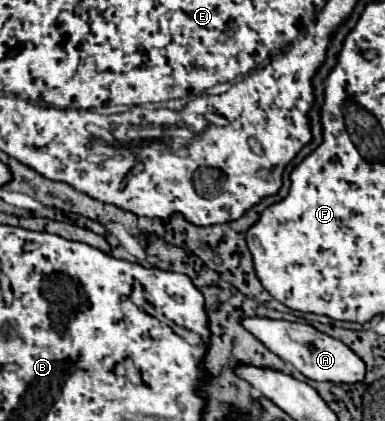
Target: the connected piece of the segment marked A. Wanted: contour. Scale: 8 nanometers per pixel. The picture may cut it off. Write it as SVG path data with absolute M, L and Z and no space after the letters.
M243 319L245 329L249 329L267 349L271 349L275 355L279 355L285 363L291 363L295 369L299 369L307 379L313 381L331 381L331 383L359 383L365 379L365 363L363 359L353 353L345 343L339 339L325 335L317 331L309 323L289 323L289 321L275 321L275 319Z

